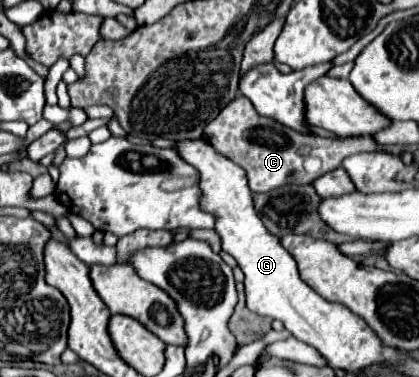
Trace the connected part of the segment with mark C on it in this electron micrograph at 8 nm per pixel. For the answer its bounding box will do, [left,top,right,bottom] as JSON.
[204,94,378,192]

